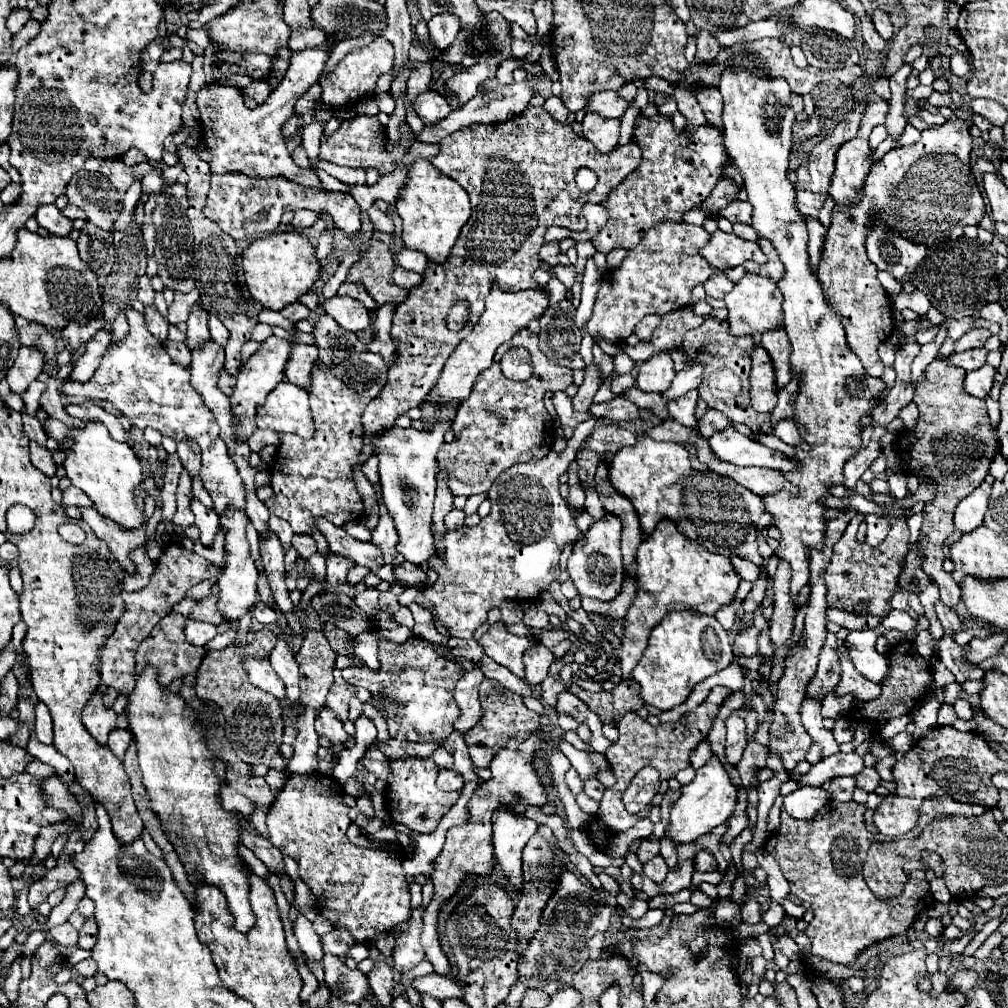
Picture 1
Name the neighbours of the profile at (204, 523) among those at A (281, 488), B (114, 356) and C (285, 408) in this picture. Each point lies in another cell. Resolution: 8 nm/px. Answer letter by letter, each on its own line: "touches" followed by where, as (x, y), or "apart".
A: apart
B: touches (215, 512)
C: apart

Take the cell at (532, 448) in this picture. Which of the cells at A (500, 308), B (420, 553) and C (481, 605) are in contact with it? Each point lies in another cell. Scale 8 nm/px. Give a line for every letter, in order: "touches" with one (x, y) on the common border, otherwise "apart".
A: touches (492, 363)
B: touches (436, 455)
C: touches (515, 464)

